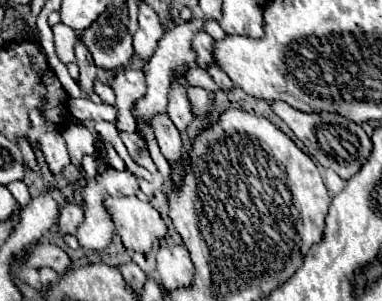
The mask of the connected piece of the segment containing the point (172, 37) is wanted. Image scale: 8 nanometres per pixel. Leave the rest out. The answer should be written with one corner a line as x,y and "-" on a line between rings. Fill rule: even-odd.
192,19
192,21
188,21
188,23
178,23
174,31
164,33
164,37
162,37
160,43
158,43
158,49
154,51
154,55
152,55
150,61
148,61
148,69
146,69
148,93
144,95
144,99
140,99
140,101
134,105
132,113
134,113
136,117
142,117
142,119
150,121
156,113
164,113
164,111
166,111
166,95
168,95
168,91
170,91
170,71
174,71
174,67
178,67
178,71
184,73
186,67
194,63
196,53
192,51
190,41
192,41
192,35
194,35
196,31
200,31
200,27
202,27
202,21

